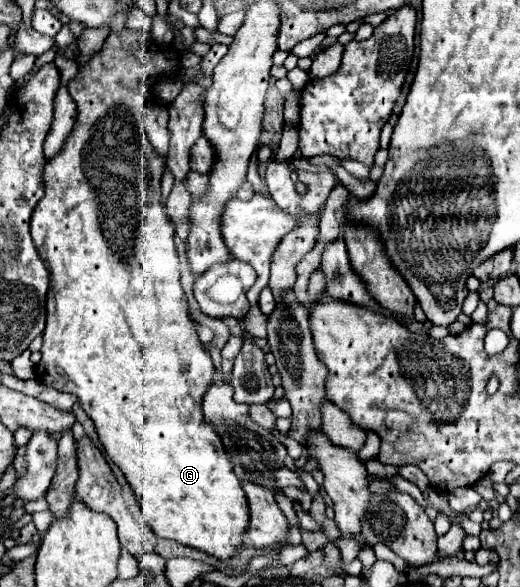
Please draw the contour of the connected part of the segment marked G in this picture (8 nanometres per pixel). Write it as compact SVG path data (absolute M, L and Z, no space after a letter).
M124 30L114 34L114 38L106 38L104 48L94 54L94 58L80 68L78 76L68 84L68 92L74 98L78 106L78 118L72 134L68 136L64 144L64 152L56 154L52 160L48 160L44 168L44 186L46 186L46 196L40 200L40 204L34 208L32 214L32 224L30 224L30 234L34 240L34 246L42 258L42 262L48 266L50 272L50 288L46 297L46 326L42 336L42 360L36 364L36 376L54 386L60 392L72 392L78 396L80 406L84 412L92 418L98 438L110 456L110 460L124 472L128 484L132 486L144 518L152 532L160 538L168 538L174 542L180 542L184 546L196 548L200 552L206 552L222 562L230 562L240 550L242 550L242 536L248 532L250 526L250 510L248 510L248 500L242 490L240 480L236 478L232 470L232 462L226 454L226 448L220 440L220 434L206 424L204 414L202 414L202 400L208 388L214 382L214 364L202 342L198 340L194 332L194 322L188 316L188 304L186 296L180 286L180 272L178 272L178 256L174 248L174 232L172 232L172 222L168 220L166 208L160 204L160 178L164 172L164 162L152 152L148 136L142 128L140 114L142 106L150 98L150 82L162 76L170 76L172 70L178 64L180 52L174 46L150 46L150 42L144 42L140 34L132 30Z

